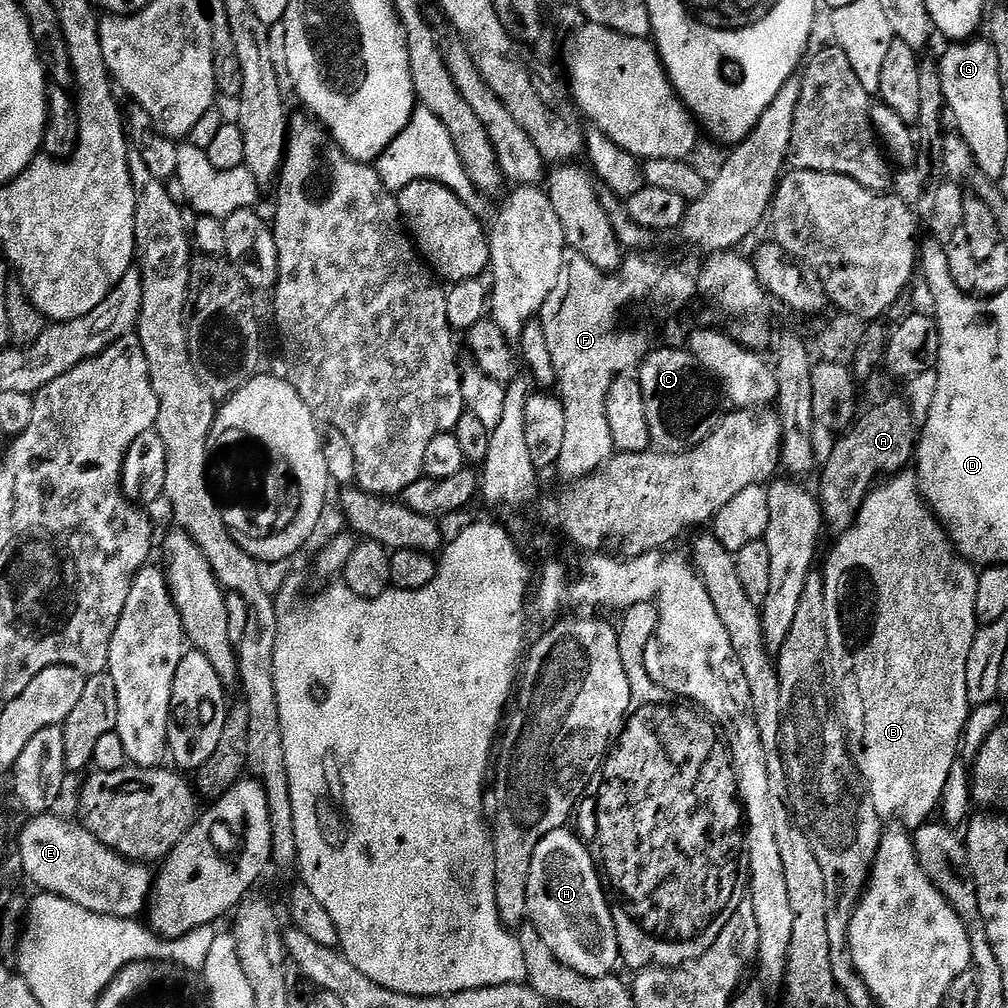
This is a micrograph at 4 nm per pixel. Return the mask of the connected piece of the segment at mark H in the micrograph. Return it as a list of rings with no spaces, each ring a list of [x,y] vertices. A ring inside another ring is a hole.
[[[562,827],[557,832],[546,834],[546,838],[538,842],[538,850],[534,850],[534,862],[530,862],[530,882],[526,890],[528,920],[538,930],[542,942],[550,946],[552,953],[562,963],[578,974],[598,978],[609,975],[620,960],[616,927],[612,921],[610,900],[596,872],[589,845],[584,845],[574,833],[568,831],[567,827]]]

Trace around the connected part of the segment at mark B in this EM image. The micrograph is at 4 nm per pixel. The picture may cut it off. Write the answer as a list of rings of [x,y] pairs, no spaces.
[[[905,470],[891,478],[885,479],[883,483],[872,489],[864,500],[863,506],[860,508],[859,514],[856,516],[854,526],[850,531],[839,537],[835,541],[836,545],[832,548],[832,553],[828,556],[828,565],[822,568],[824,577],[824,589],[826,590],[826,634],[828,635],[828,662],[830,665],[830,684],[834,689],[834,704],[838,709],[839,719],[842,721],[844,735],[846,737],[846,747],[852,754],[852,761],[856,764],[856,769],[860,771],[861,777],[866,785],[866,791],[874,802],[874,806],[878,810],[881,818],[893,816],[893,821],[899,822],[905,829],[915,830],[922,824],[929,823],[933,819],[932,811],[935,813],[940,806],[940,799],[944,793],[946,786],[946,778],[950,778],[950,770],[954,766],[954,762],[958,758],[958,749],[961,747],[961,736],[964,735],[964,727],[967,724],[968,715],[970,713],[970,705],[968,702],[968,691],[966,690],[966,662],[970,658],[970,646],[974,646],[974,638],[978,631],[978,619],[975,612],[975,599],[978,596],[978,586],[980,577],[977,569],[973,567],[969,561],[965,560],[959,552],[956,551],[955,544],[948,539],[948,533],[940,521],[932,515],[932,509],[928,507],[928,503],[924,500],[924,495],[920,493],[920,483],[916,481],[916,473],[912,470]]]

